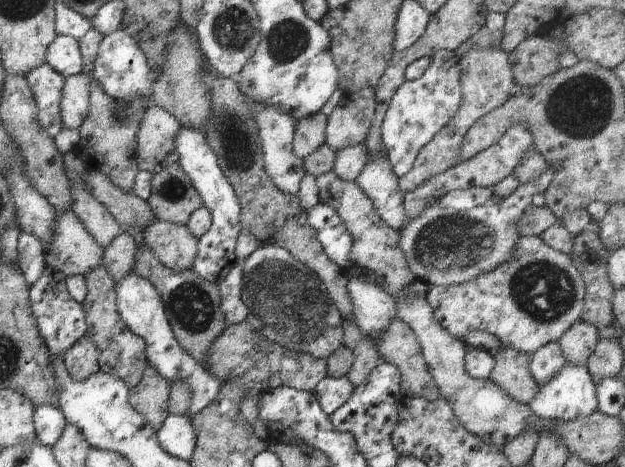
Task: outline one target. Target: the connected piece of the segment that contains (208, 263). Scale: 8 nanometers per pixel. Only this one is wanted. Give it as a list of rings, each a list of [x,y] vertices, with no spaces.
[[[181,126],[178,134],[174,137],[174,144],[179,154],[177,163],[189,176],[193,187],[201,196],[202,202],[212,213],[211,227],[205,235],[198,239],[199,245],[196,258],[193,260],[192,270],[203,279],[219,285],[229,271],[240,263],[239,258],[235,255],[235,248],[239,234],[242,232],[240,224],[241,206],[235,190],[218,168],[217,156],[208,146],[203,132]]]

